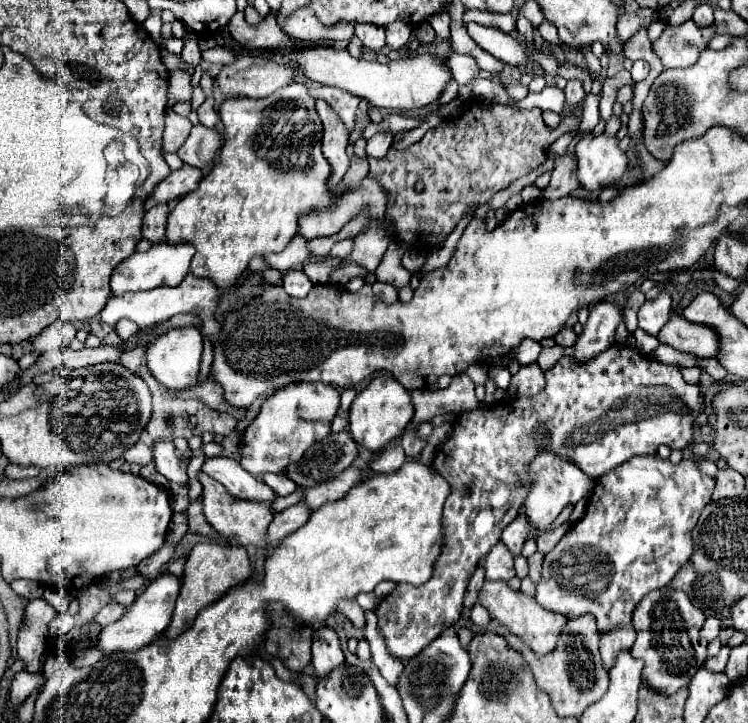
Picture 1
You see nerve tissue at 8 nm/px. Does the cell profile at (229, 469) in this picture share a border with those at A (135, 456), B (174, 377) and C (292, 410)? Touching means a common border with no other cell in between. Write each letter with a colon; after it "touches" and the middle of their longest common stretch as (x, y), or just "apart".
A: apart
B: apart
C: touches (246, 469)

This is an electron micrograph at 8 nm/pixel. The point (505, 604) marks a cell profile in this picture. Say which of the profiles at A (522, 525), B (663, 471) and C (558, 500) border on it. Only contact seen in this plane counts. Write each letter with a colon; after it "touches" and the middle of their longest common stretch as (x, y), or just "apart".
A: apart
B: touches (548, 609)
C: apart

